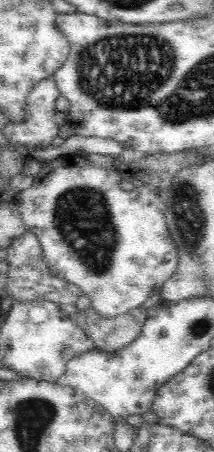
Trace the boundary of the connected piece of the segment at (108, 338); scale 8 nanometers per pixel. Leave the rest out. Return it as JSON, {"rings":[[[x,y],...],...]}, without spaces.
{"rings":[[[90,309],[76,311],[69,316],[94,344],[94,349],[113,354],[129,347],[140,337],[147,318],[147,310],[132,309],[132,312],[116,319],[104,319]]]}

